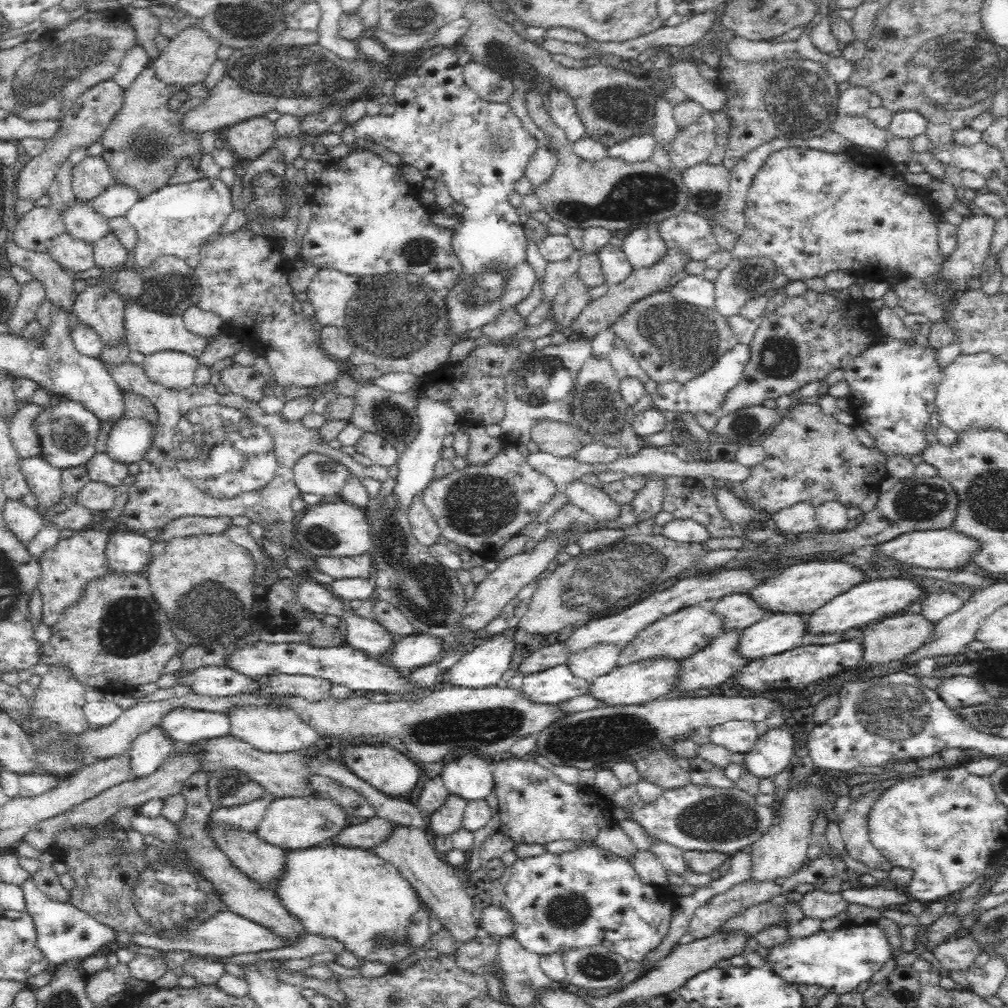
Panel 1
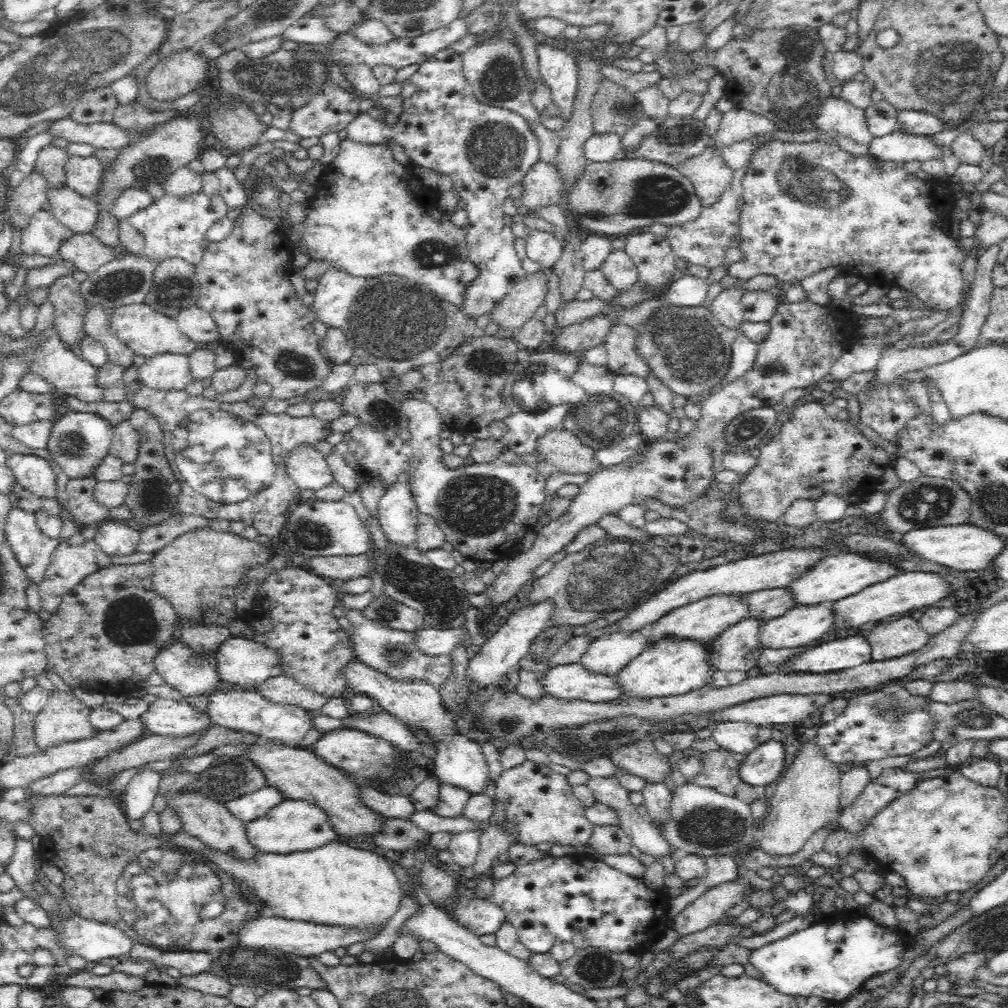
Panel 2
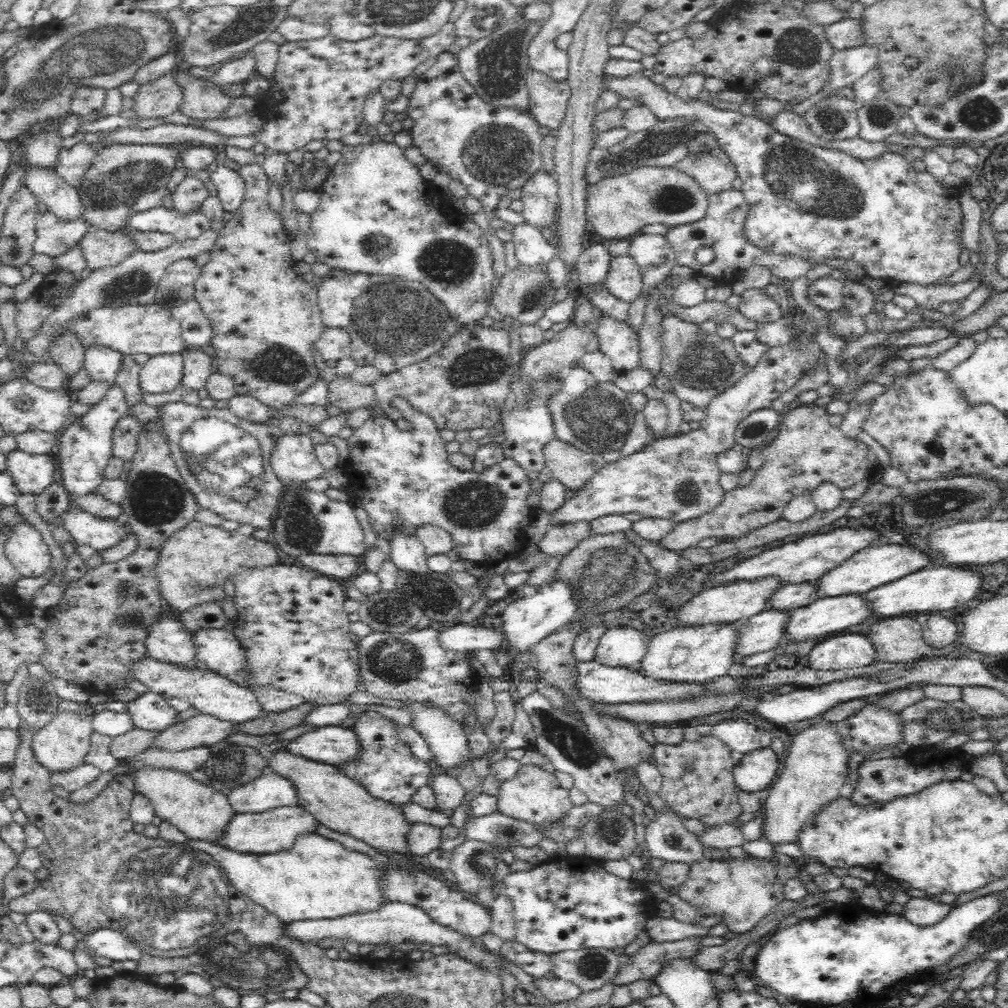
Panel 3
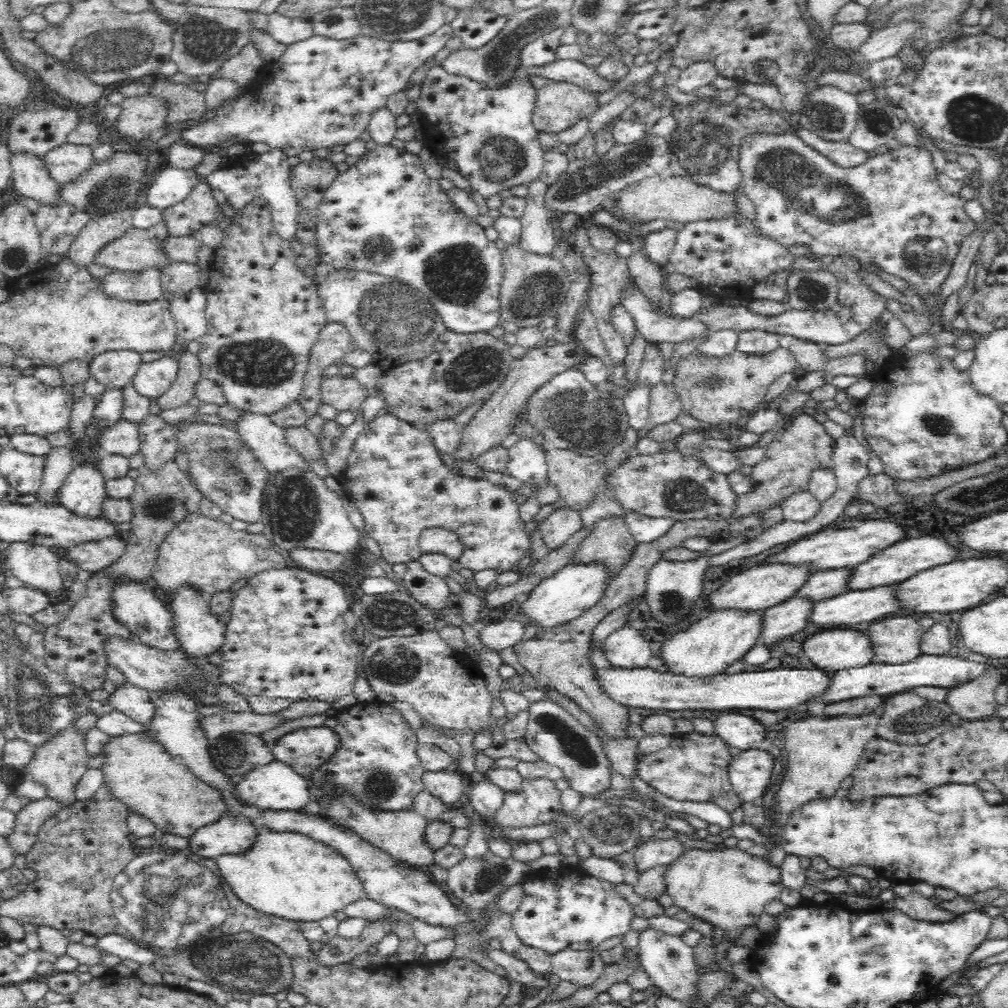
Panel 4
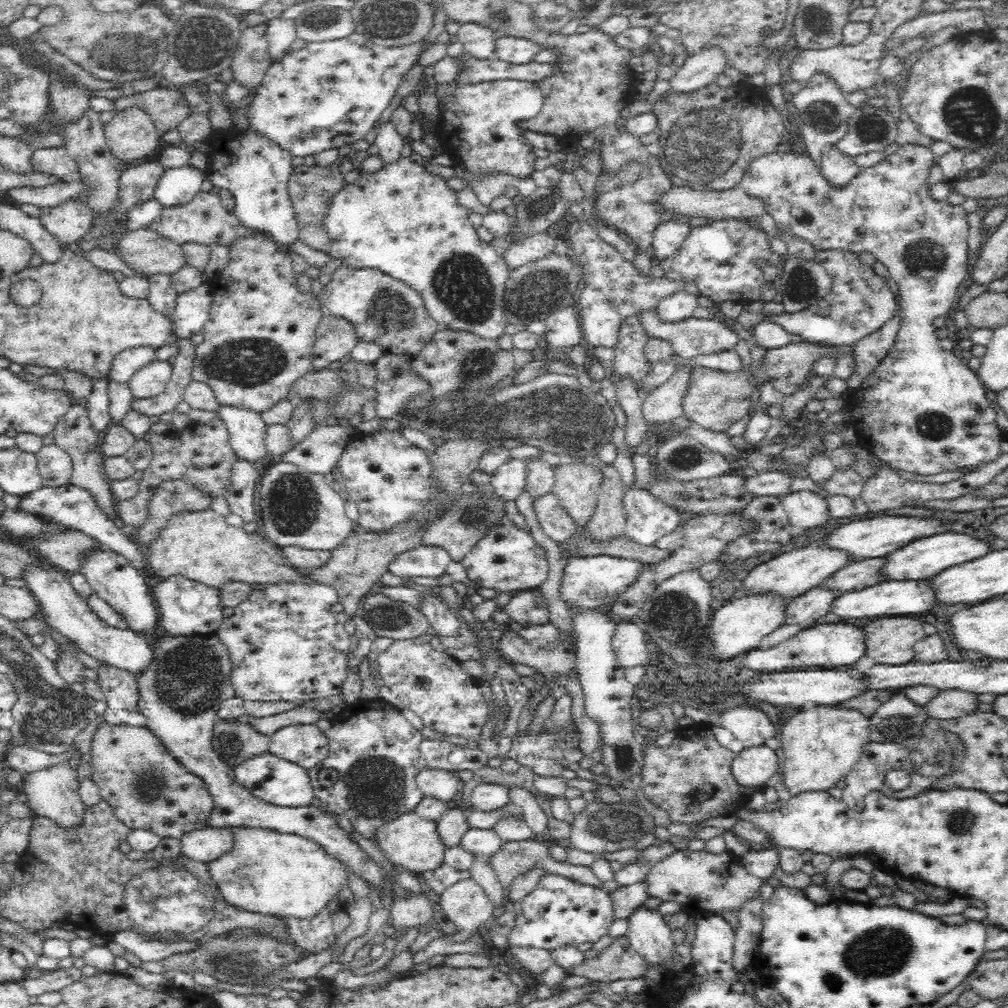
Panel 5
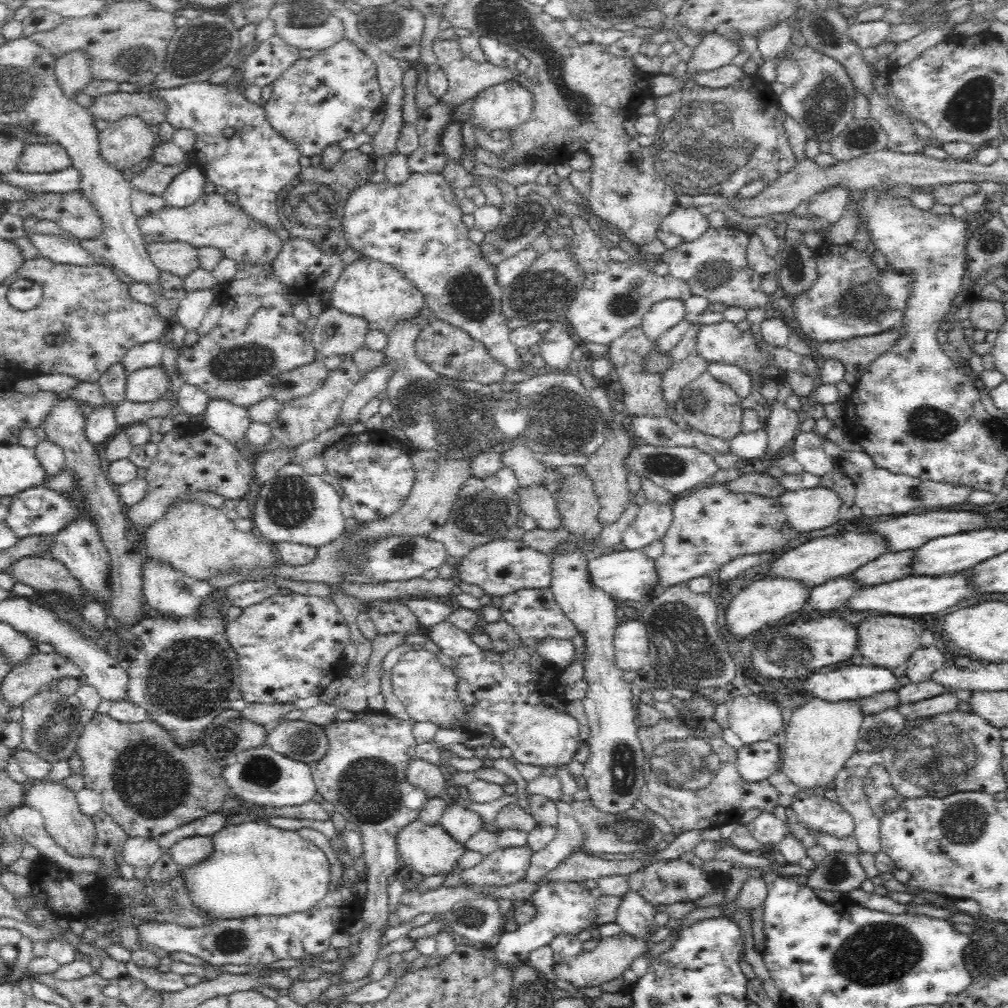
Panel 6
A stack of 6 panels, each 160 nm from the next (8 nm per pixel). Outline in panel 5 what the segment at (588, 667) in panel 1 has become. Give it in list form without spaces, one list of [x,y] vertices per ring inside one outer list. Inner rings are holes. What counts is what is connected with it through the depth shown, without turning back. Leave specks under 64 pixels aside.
[[[630,620],[618,623],[612,636],[616,661],[624,668],[644,665],[648,660],[646,632]]]

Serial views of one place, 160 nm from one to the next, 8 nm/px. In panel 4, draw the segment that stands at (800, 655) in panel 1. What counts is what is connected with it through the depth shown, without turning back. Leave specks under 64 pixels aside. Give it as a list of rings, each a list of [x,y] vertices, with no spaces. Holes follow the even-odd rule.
[[[858,628],[856,632],[854,629],[826,629],[826,632],[817,632],[807,636],[801,644],[806,658],[816,669],[825,672],[862,667],[872,663],[874,649],[863,628]]]

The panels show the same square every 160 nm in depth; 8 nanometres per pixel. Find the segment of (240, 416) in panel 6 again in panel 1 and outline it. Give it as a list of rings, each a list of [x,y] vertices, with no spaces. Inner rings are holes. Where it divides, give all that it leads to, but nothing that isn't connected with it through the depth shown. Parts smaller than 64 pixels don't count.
[[[310,452],[298,459],[293,473],[300,493],[320,494],[327,499],[337,499],[339,490],[352,476],[341,462],[325,454]]]

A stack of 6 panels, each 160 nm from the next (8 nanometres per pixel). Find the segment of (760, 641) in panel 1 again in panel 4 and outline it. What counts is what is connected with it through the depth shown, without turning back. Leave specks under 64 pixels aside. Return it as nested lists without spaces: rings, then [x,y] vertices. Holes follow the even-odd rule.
[[[895,585],[884,587],[869,588],[868,590],[849,590],[839,594],[814,602],[810,610],[810,622],[816,626],[826,629],[838,629],[840,624],[860,624],[860,622],[870,622],[880,620],[888,614],[902,612],[902,607],[898,606],[898,599],[894,598]]]

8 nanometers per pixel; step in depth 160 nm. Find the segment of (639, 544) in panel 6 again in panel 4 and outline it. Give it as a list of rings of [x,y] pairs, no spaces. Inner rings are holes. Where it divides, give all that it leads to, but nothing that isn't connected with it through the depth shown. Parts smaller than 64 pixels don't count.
[[[626,509],[623,511],[626,528],[638,545],[654,542],[658,537],[666,535],[675,524],[675,520],[670,517],[652,518]]]

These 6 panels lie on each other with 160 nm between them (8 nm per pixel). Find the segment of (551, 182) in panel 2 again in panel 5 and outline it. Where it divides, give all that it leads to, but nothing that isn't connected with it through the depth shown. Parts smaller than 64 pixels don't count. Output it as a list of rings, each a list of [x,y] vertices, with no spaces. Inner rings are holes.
[[[546,232],[519,237],[516,245],[512,245],[504,250],[505,253],[502,258],[508,265],[508,269],[512,271],[553,253],[556,241],[556,239],[547,235]]]

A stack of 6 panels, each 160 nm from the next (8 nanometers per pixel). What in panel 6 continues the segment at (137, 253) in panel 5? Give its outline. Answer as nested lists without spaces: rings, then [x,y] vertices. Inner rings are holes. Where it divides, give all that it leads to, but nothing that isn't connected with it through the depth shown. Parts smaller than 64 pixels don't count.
[[[170,242],[145,244],[151,263],[161,272],[184,278],[200,267],[198,249],[187,243]]]

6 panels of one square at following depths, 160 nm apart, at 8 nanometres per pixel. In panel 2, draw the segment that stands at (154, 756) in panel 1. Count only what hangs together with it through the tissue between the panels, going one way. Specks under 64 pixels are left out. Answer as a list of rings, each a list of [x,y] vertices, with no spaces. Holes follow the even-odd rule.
[[[145,766],[138,769],[140,772],[126,784],[125,792],[122,794],[122,806],[130,820],[141,820],[145,814],[153,810],[161,781],[160,772],[145,769]]]

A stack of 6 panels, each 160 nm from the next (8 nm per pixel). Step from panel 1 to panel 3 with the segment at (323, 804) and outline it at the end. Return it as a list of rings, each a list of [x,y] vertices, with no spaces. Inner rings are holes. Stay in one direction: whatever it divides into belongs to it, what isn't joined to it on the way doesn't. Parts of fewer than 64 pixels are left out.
[[[299,805],[296,807],[279,807],[269,812],[258,814],[234,813],[217,844],[222,848],[249,854],[274,854],[293,846],[298,836],[314,833],[317,820]]]

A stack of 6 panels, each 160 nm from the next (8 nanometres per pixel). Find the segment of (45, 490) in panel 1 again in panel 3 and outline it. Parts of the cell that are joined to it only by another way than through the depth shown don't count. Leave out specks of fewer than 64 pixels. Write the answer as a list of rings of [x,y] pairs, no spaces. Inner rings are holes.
[[[16,449],[6,455],[6,466],[21,494],[40,494],[55,480],[52,457]]]

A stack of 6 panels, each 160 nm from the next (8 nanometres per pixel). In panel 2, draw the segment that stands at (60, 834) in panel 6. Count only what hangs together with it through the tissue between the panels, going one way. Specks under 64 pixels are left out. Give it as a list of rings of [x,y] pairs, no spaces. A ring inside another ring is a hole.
[[[56,689],[48,691],[48,702],[34,718],[35,742],[40,751],[65,743],[91,738],[96,734],[89,720],[90,710],[78,696]]]

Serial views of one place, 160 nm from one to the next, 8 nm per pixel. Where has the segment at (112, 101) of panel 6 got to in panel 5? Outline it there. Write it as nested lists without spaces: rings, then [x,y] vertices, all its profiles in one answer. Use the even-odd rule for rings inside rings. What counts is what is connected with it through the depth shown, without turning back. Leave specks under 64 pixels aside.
[[[157,86],[155,89],[136,93],[131,97],[113,100],[114,111],[120,112],[124,108],[139,108],[148,114],[155,124],[158,136],[177,128],[190,115],[190,107],[185,96],[178,90],[165,89]]]

